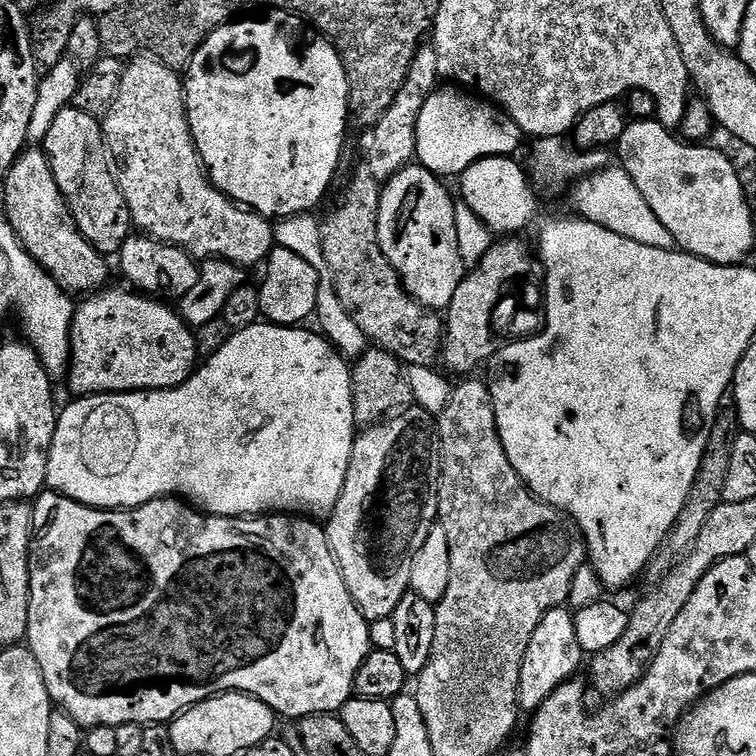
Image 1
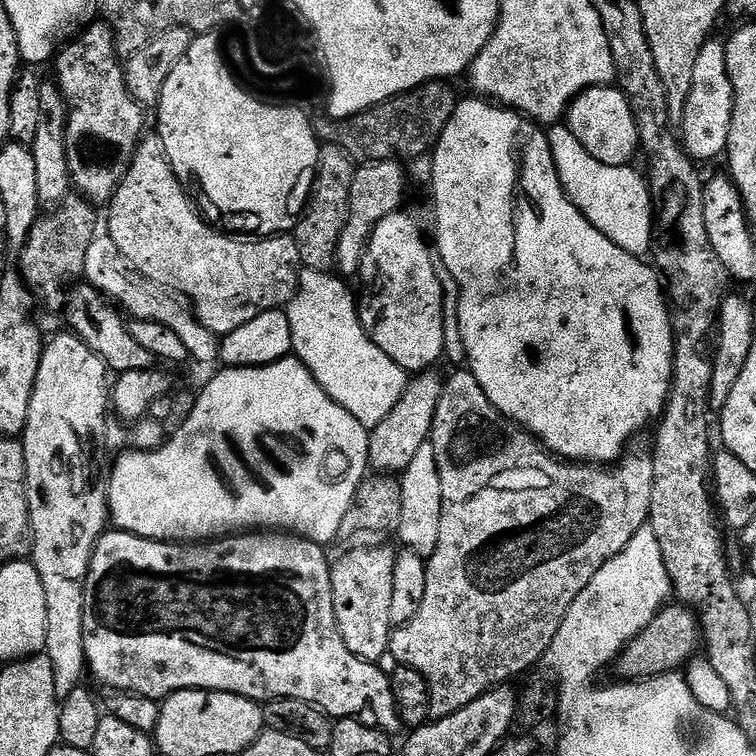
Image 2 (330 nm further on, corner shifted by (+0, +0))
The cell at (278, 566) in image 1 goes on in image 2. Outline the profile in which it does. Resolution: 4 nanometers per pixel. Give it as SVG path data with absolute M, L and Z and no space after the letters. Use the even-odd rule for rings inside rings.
M105 531L90 562L90 574L86 582L86 612L84 613L84 637L86 638L87 671L100 684L116 688L120 694L146 696L150 700L163 701L174 692L187 688L203 688L205 692L233 692L248 700L301 700L324 709L329 718L356 718L369 708L371 719L385 733L401 731L400 716L396 712L392 681L382 674L376 662L363 660L350 654L350 646L342 642L338 622L334 614L332 597L332 569L330 559L321 545L295 534L232 534L211 542L165 542L147 540L133 532Z

